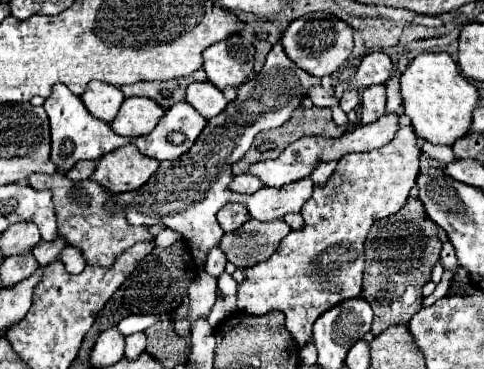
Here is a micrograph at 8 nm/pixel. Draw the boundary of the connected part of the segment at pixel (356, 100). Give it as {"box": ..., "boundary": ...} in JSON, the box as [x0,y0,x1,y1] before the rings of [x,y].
{"box":[340,90,360,112],"boundary":[[[346,90],[340,98],[340,106],[344,112],[354,110],[358,104],[360,104],[360,92],[358,90]]]}

